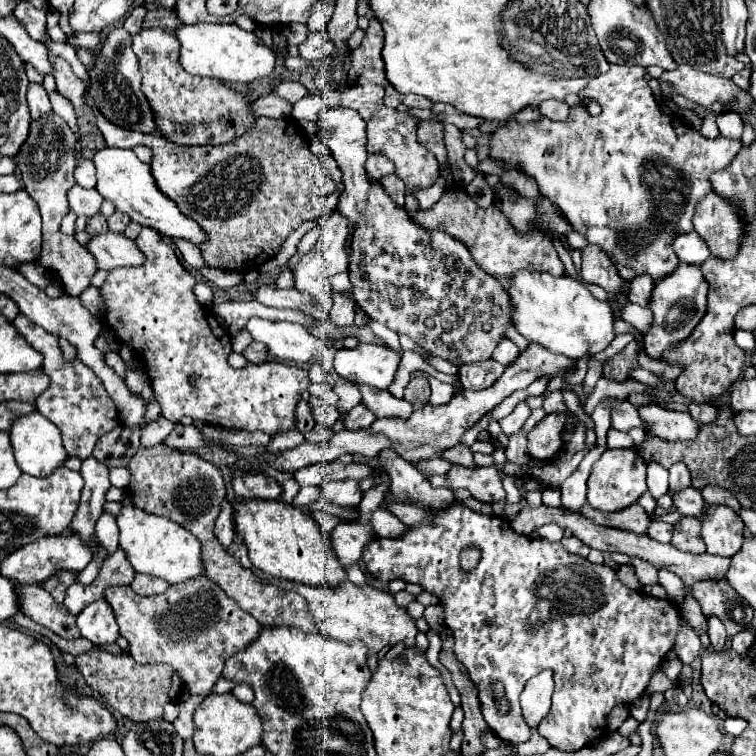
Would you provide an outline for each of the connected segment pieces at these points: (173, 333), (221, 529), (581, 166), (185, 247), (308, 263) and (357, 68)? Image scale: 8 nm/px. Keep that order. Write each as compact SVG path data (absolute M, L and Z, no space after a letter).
M143 227L139 237L135 239L135 243L143 249L147 261L145 265L141 267L119 267L119 269L111 269L109 275L107 275L107 281L105 285L101 287L101 295L107 303L107 315L105 315L105 321L113 327L113 331L117 333L117 337L129 345L131 349L135 349L135 353L143 355L143 361L145 361L145 369L147 369L147 377L151 379L151 385L153 385L153 379L155 379L155 385L153 385L153 393L157 397L157 401L161 403L161 415L169 421L179 421L181 417L189 415L193 419L199 419L207 425L217 425L217 427L225 427L225 429L245 429L245 431L263 431L267 435L277 435L277 433L283 433L283 431L291 431L291 429L297 429L297 403L301 401L301 393L307 389L307 371L303 367L297 367L297 365L287 365L287 363L279 363L279 361L263 361L259 365L247 365L243 369L233 369L229 363L227 363L227 357L231 353L231 337L227 335L227 331L217 323L215 315L211 313L211 309L203 307L197 303L195 295L193 295L193 285L197 283L195 277L179 263L175 251L163 241L161 233L157 233L155 229L149 229L149 227Z
M223 499L221 513L217 517L217 539L229 547L235 537L235 521L233 521L233 505L229 499Z
M611 65L611 69L609 69L607 73L603 73L603 75L595 77L595 79L591 79L591 83L587 85L587 89L581 91L581 97L597 101L597 103L603 107L601 115L591 117L583 107L575 107L575 109L571 109L567 121L549 121L547 117L543 117L539 123L525 123L525 125L517 123L517 121L509 121L507 125L499 127L499 129L493 133L493 139L491 139L491 157L493 157L493 159L501 159L501 161L505 161L505 163L509 163L509 165L515 165L515 167L519 167L525 175L533 177L533 179L537 181L537 185L539 185L539 191L541 191L545 197L549 197L553 203L559 205L559 209L565 213L565 217L569 219L569 223L571 223L581 235L585 235L591 245L597 245L601 251L605 251L605 253L611 257L611 261L613 261L615 267L619 269L619 275L621 275L621 277L625 277L627 281L631 281L631 279L639 277L641 273L645 273L645 275L651 275L655 281L659 281L659 279L671 275L671 273L677 269L677 265L679 265L679 259L677 259L677 255L675 255L675 251L673 251L673 241L675 241L675 237L679 237L681 233L691 233L691 231L693 231L695 205L711 191L711 181L709 181L711 173L729 167L729 163L733 161L733 157L735 157L735 155L739 153L739 149L741 149L741 141L739 141L739 139L727 139L727 137L723 137L723 135L719 135L719 137L715 137L715 139L707 139L707 137L703 137L697 129L693 129L693 127L685 125L685 123L677 121L677 117L671 117L671 115L663 113L661 107L659 107L659 103L655 101L655 97L653 97L653 93L651 93L649 85L647 85L645 69L643 69L643 67Z
M175 239L175 243L177 243L183 259L185 259L191 267L195 267L195 269L205 267L205 261L203 261L203 257L201 257L201 251L199 251L195 245L191 245L191 243L183 241L183 239Z
M333 209L327 217L327 225L325 225L323 235L317 239L317 243L311 247L311 251L301 257L301 261L297 263L297 267L293 271L295 289L313 295L319 303L325 303L327 299L333 299L333 289L331 289L329 277L335 275L335 273L347 271L349 259L347 259L347 253L345 253L345 245L349 241L349 233L351 233L349 231L349 221L337 209Z
M375 17L369 19L369 27L365 31L365 39L357 49L349 53L351 67L349 67L349 83L351 85L367 85L375 83L385 89L385 107L399 107L403 101L403 95L397 93L387 77L385 77L385 65L383 65L383 29Z

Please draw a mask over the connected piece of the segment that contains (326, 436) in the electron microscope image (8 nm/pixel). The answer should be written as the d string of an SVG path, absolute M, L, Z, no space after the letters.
M315 425L315 429L313 431L309 431L309 433L305 433L305 441L309 441L309 443L325 443L325 441L329 441L333 437L333 431L331 429L327 429L327 427L323 427L323 425Z

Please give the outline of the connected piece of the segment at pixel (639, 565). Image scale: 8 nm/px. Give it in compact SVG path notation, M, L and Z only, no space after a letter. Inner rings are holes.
M631 557L631 565L635 567L635 573L637 573L637 577L641 579L641 583L643 583L643 585L657 583L657 569L655 569L653 565L649 565L645 559Z

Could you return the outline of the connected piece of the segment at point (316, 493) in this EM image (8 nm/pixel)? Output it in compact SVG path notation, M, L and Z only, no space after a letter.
M301 487L301 491L293 499L293 505L299 507L299 509L305 509L307 505L315 503L321 497L323 497L323 489L321 487Z

